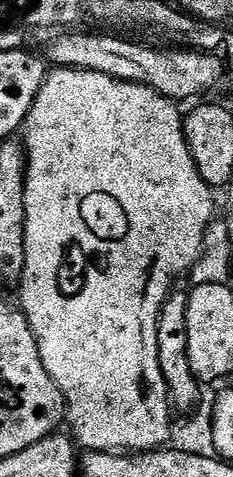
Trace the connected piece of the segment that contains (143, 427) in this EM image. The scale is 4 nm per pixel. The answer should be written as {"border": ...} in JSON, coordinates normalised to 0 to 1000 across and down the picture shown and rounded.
{"border":[[[236,140],[185,168],[176,191],[124,233],[90,296],[116,325],[107,375],[107,560],[77,591],[90,654],[133,679],[142,702],[167,721],[176,761],[227,795],[227,803],[288,839],[283,881],[305,883],[300,906],[361,943],[416,950],[541,945],[644,950],[704,939],[734,922],[742,851],[717,830],[708,795],[691,786],[691,761],[674,753],[674,686],[682,662],[717,623],[755,604],[764,581],[798,583],[850,551],[871,526],[871,497],[914,465],[906,444],[931,430],[906,423],[910,390],[863,375],[828,325],[785,281],[790,239],[730,203],[691,199],[618,178],[506,170],[361,145]]]}

